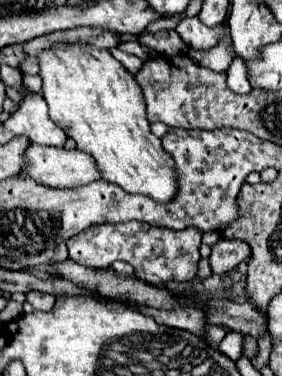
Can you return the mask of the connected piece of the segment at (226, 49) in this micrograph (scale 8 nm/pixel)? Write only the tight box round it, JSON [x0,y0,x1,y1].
[193,37,233,71]

